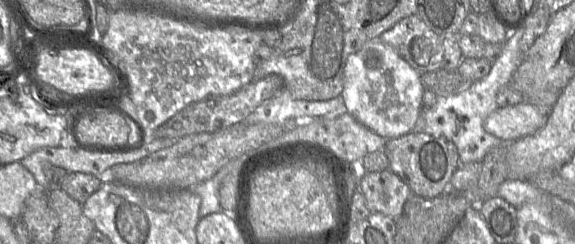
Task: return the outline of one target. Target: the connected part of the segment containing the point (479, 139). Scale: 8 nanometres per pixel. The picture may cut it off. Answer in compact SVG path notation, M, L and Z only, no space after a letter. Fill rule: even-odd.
M522 29L511 31L500 55L491 64L490 72L484 78L473 82L467 90L459 94L437 95L434 106L426 112L425 133L453 142L458 151L460 164L481 162L491 149L502 142L486 132L483 123L488 115L499 107L496 101L498 91L511 82L514 72L523 61L524 55L519 46L522 35Z

